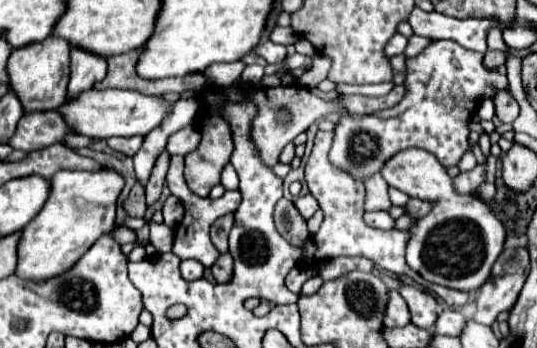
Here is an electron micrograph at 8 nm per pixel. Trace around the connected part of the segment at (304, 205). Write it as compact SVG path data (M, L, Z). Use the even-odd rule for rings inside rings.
M307 194L307 196L301 196L301 198L297 198L295 200L295 206L297 206L297 210L299 210L299 214L307 220L307 218L311 218L315 212L317 212L317 200L311 196L311 194Z

